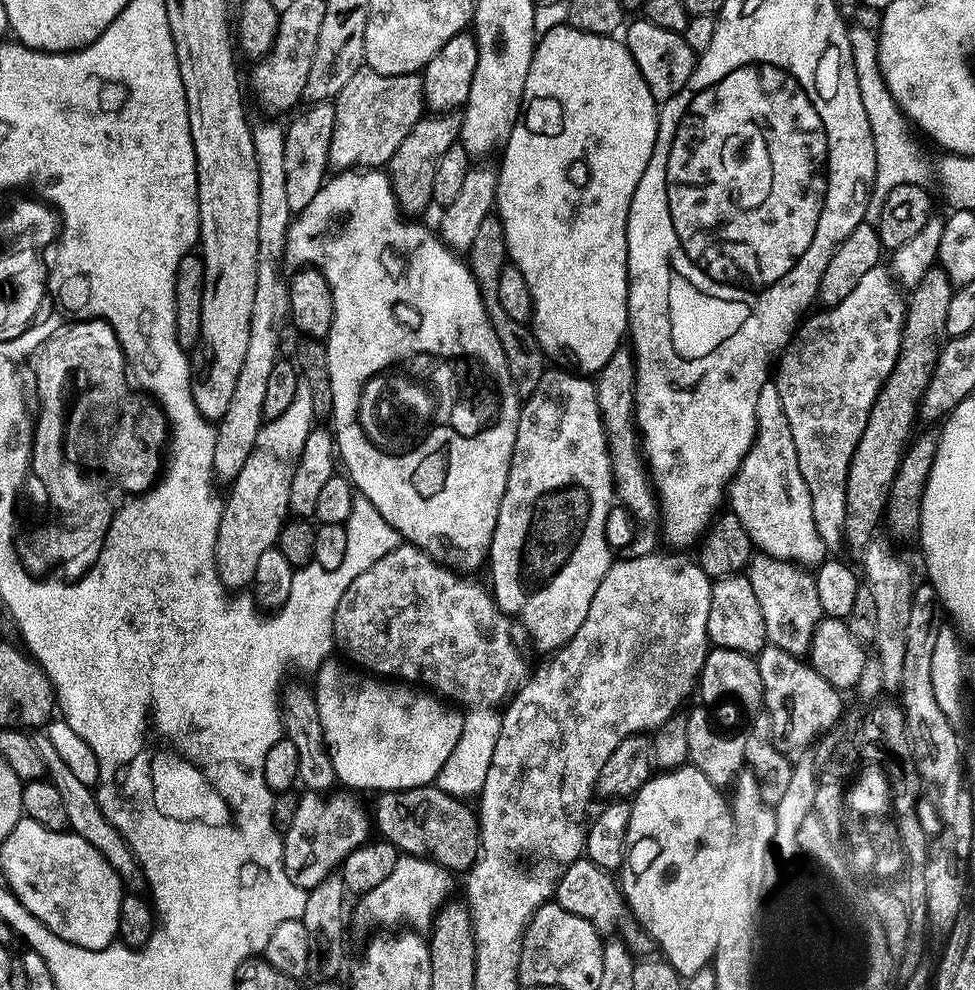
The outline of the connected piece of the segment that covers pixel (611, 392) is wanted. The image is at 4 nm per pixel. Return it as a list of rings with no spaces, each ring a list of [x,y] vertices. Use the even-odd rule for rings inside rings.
[[[620,346],[600,369],[595,385],[596,401],[600,407],[600,416],[604,420],[604,433],[608,439],[608,453],[612,456],[614,496],[617,501],[621,500],[628,507],[629,514],[640,523],[640,529],[637,530],[636,537],[626,552],[628,556],[645,556],[657,551],[656,539],[661,539],[662,524],[660,502],[650,469],[642,455],[642,444],[634,423],[635,378],[633,353],[627,347]]]

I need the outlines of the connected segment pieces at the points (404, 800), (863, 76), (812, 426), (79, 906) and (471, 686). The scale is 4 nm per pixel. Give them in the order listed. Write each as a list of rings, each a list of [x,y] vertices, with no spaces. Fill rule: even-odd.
[[[425,786],[423,788],[406,788],[403,790],[384,790],[379,793],[376,800],[376,816],[374,812],[374,828],[381,837],[392,841],[397,849],[407,853],[427,854],[437,864],[447,869],[464,868],[471,869],[476,863],[478,849],[480,847],[480,834],[478,822],[475,817],[466,818],[465,804],[461,799],[444,792],[439,786]]]
[[[860,25],[852,28],[849,29],[848,36],[851,40],[853,64],[857,72],[859,96],[874,148],[872,185],[867,199],[867,213],[874,216],[880,212],[885,204],[885,198],[894,186],[927,185],[930,172],[932,176],[932,168],[923,162],[921,152],[914,147],[911,138],[906,136],[905,117],[885,86],[884,77],[880,72],[879,41],[875,33]]]
[[[887,267],[872,268],[862,274],[852,289],[841,297],[840,303],[835,305],[841,311],[839,318],[834,306],[823,313],[823,320],[839,320],[840,324],[821,327],[817,336],[810,337],[805,344],[797,346],[796,352],[788,352],[780,360],[780,373],[776,376],[776,382],[780,386],[787,386],[780,392],[780,404],[789,416],[786,428],[791,432],[794,444],[800,444],[800,452],[804,452],[804,456],[797,456],[798,466],[801,468],[802,478],[812,480],[808,495],[814,510],[814,524],[818,526],[820,544],[823,547],[836,548],[840,540],[842,542],[845,539],[847,510],[844,485],[847,482],[848,464],[852,461],[852,455],[862,436],[869,410],[899,357],[900,338],[906,317],[906,296],[903,294],[905,295],[901,285]],[[822,374],[830,378],[846,375],[840,380],[824,380]]]
[[[24,814],[14,826],[14,830],[10,831],[9,836],[12,837],[12,844],[16,844],[16,848],[20,848],[24,856],[28,856],[28,860],[36,860],[36,868],[44,872],[43,885],[48,884],[48,892],[52,892],[52,900],[56,900],[56,904],[64,904],[64,915],[60,919],[64,921],[67,931],[72,934],[77,932],[76,936],[83,938],[89,947],[99,948],[102,942],[113,941],[116,938],[114,937],[116,932],[121,931],[120,907],[124,901],[126,889],[120,881],[119,874],[116,873],[115,866],[107,860],[104,848],[99,847],[96,852],[92,852],[93,841],[90,840],[84,844],[88,836],[82,840],[76,840],[76,830],[72,830],[68,836],[52,836],[55,829],[43,819]]]
[[[408,542],[401,543],[353,578],[356,584],[349,584],[352,592],[348,592],[348,596],[342,594],[344,604],[338,602],[340,616],[334,614],[332,619],[335,643],[344,647],[353,665],[379,677],[403,677],[408,682],[419,682],[449,701],[465,700],[468,706],[503,705],[524,687],[530,676],[530,648],[524,645],[526,640],[521,629],[512,625],[513,617],[496,603],[485,585],[483,588],[478,581],[467,580],[459,571],[448,576],[451,567],[440,572],[443,563],[439,568],[432,568],[432,564],[424,560],[424,554],[420,556],[423,550],[420,547],[416,552],[408,552]]]

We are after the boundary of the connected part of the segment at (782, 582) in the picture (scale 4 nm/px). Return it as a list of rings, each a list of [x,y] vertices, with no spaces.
[[[757,551],[746,565],[746,575],[756,595],[758,610],[762,610],[762,622],[766,622],[767,641],[778,649],[786,650],[791,656],[805,657],[811,651],[813,631],[822,619],[822,609],[818,602],[816,577],[811,571],[791,564],[791,559],[783,555],[771,556]]]

